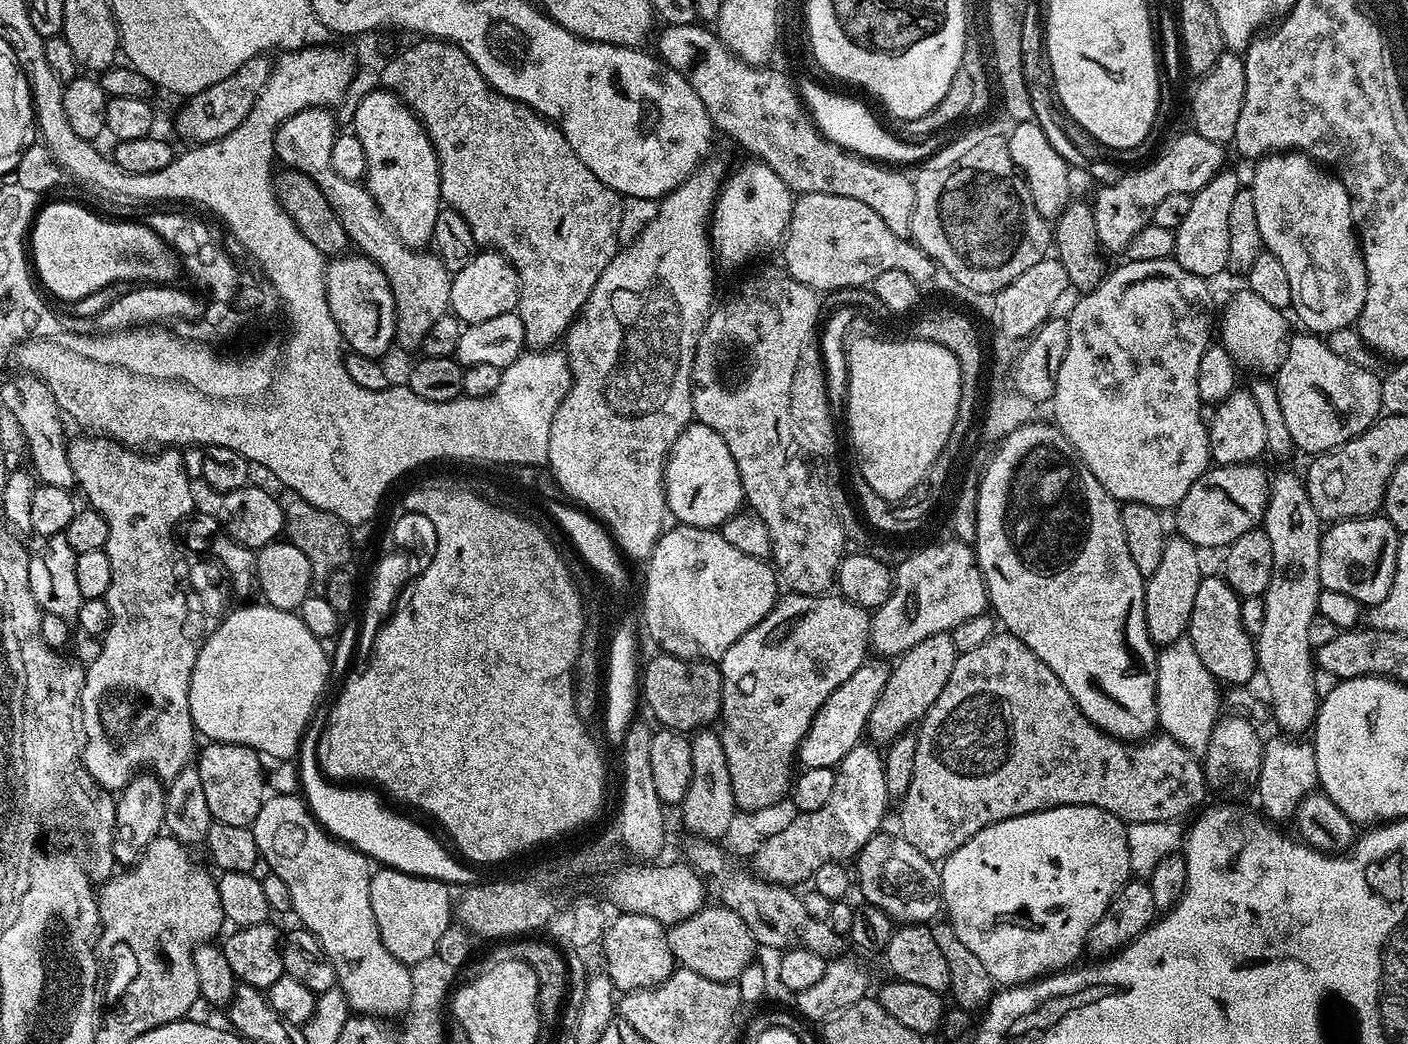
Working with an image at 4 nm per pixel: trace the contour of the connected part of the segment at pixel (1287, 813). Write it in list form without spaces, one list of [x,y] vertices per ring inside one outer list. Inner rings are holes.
[[[1275,734],[1263,741],[1260,753],[1260,776],[1256,779],[1255,791],[1260,791],[1263,815],[1273,822],[1291,821],[1299,803],[1318,788],[1318,766],[1316,749],[1304,738],[1293,738],[1288,734]],[[1264,807],[1264,808],[1263,808]]]

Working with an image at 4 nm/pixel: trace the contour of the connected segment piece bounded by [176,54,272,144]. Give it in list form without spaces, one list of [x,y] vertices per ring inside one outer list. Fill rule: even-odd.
[[[267,55],[255,56],[248,59],[246,63],[240,64],[239,69],[231,72],[229,77],[189,97],[185,103],[187,105],[176,118],[177,132],[182,137],[192,140],[188,142],[197,144],[217,140],[231,130],[237,129],[242,124],[242,119],[250,114],[254,102],[268,84],[271,65],[271,59]]]

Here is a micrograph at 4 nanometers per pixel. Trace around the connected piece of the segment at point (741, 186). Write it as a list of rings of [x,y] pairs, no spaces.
[[[748,158],[741,168],[736,168],[727,173],[726,179],[720,185],[720,193],[716,195],[716,204],[712,207],[712,218],[710,221],[710,243],[717,261],[720,260],[728,268],[736,268],[763,252],[768,252],[772,247],[783,241],[787,231],[788,223],[792,217],[792,205],[794,193],[792,189],[770,170],[770,166],[762,160]]]

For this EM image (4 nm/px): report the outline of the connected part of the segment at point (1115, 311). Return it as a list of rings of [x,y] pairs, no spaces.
[[[1175,258],[1160,261],[1132,261],[1125,259],[1116,269],[1109,271],[1093,292],[1083,293],[1080,301],[1066,316],[1070,338],[1066,346],[1066,358],[1062,358],[1062,366],[1058,366],[1058,382],[1050,401],[1050,407],[1056,417],[1054,423],[1060,433],[1068,439],[1070,446],[1079,454],[1080,461],[1088,467],[1090,474],[1098,478],[1098,482],[1117,502],[1129,504],[1142,502],[1146,506],[1154,506],[1161,510],[1172,510],[1182,498],[1186,498],[1186,490],[1198,482],[1198,478],[1210,467],[1208,455],[1208,426],[1202,422],[1198,394],[1198,362],[1202,362],[1202,354],[1208,348],[1214,336],[1214,316],[1212,320],[1212,296],[1208,293],[1209,281],[1203,276],[1190,274],[1190,270],[1182,270]]]

